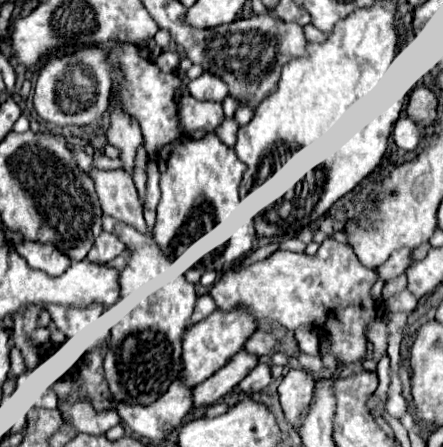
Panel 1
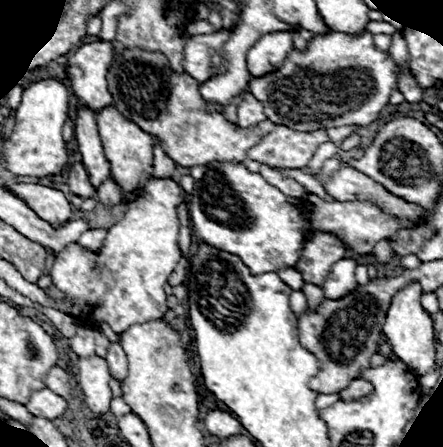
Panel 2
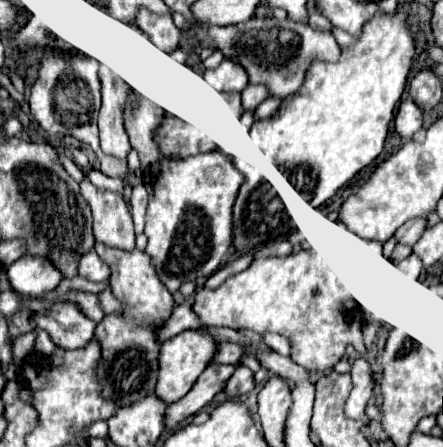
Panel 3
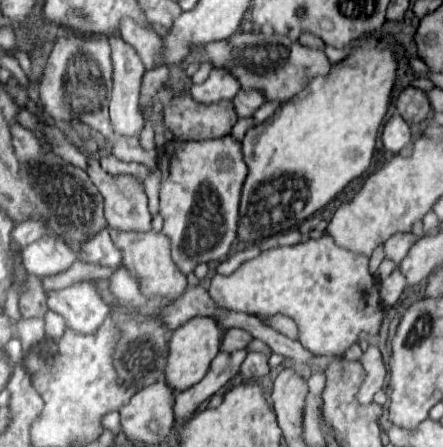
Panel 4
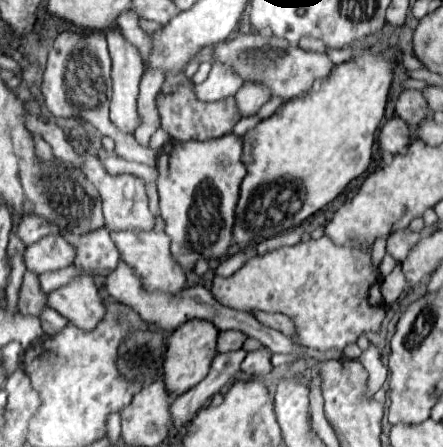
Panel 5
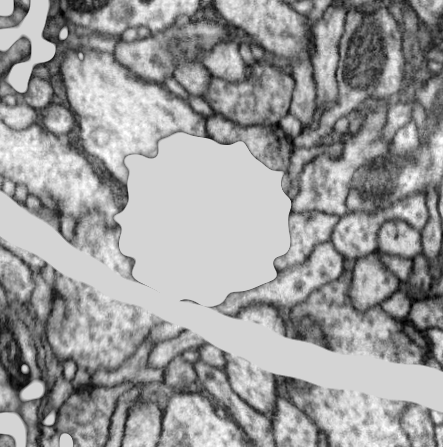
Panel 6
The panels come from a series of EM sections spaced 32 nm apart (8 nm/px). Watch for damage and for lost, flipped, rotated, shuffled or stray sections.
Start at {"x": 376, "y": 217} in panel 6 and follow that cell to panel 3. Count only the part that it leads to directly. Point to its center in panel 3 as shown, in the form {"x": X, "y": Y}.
{"x": 90, "y": 267}

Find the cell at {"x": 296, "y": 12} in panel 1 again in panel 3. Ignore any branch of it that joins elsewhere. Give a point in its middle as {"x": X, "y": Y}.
{"x": 318, "y": 23}

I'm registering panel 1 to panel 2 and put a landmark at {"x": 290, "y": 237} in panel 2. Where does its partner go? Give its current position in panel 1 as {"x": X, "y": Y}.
{"x": 195, "y": 150}

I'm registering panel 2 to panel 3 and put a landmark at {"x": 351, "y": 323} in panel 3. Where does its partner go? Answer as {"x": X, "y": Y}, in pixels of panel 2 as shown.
{"x": 80, "y": 311}

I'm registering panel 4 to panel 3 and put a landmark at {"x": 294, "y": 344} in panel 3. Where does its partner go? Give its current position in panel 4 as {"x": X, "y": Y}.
{"x": 307, "y": 329}

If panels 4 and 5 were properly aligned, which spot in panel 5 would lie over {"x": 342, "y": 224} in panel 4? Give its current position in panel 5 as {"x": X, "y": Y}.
{"x": 342, "y": 224}

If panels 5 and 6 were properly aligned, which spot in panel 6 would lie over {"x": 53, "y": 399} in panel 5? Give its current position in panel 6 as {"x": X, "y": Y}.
{"x": 382, "y": 417}

